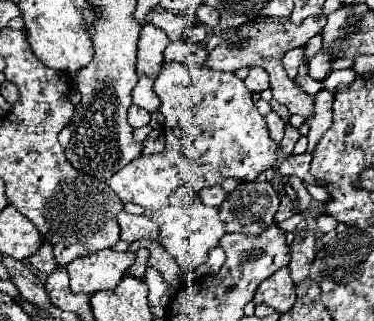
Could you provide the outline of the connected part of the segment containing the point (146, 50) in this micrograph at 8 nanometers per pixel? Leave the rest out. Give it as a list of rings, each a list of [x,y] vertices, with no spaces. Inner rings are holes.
[[[145,23],[139,37],[139,49],[137,49],[137,75],[145,77],[157,77],[163,65],[163,51],[167,47],[169,39],[163,35],[163,31],[157,31],[157,27]]]

